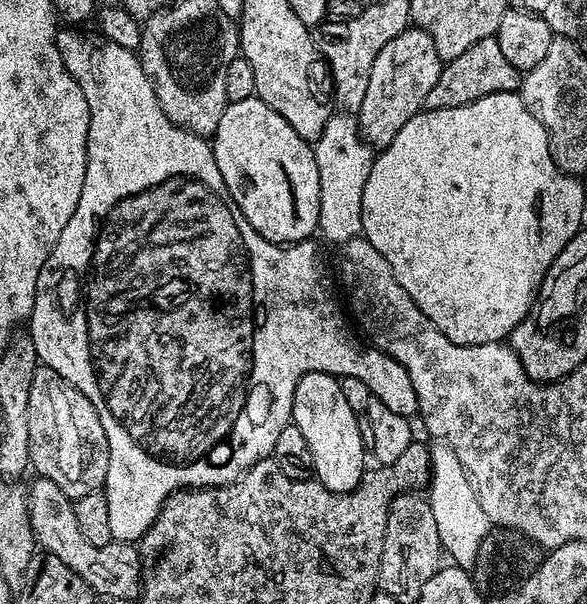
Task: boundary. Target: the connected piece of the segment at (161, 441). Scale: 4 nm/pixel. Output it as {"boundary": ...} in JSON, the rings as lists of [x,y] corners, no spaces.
{"boundary":[[[79,28],[63,29],[55,35],[57,52],[61,52],[65,68],[69,68],[73,80],[81,84],[81,92],[85,92],[85,104],[89,104],[91,109],[87,167],[85,184],[81,184],[81,200],[77,200],[77,208],[73,216],[69,216],[69,224],[65,224],[61,240],[57,240],[49,260],[45,260],[45,268],[41,268],[41,276],[37,276],[35,303],[29,319],[29,337],[37,348],[40,363],[80,390],[93,404],[101,420],[101,428],[105,428],[105,436],[109,440],[109,472],[105,493],[109,504],[109,529],[113,531],[114,541],[138,543],[153,520],[157,520],[163,501],[176,490],[227,486],[262,458],[271,458],[277,435],[281,428],[291,422],[293,392],[301,376],[309,372],[325,372],[339,378],[361,380],[371,389],[372,395],[379,398],[385,408],[389,408],[389,412],[397,412],[397,416],[408,420],[414,419],[419,413],[419,405],[413,380],[409,380],[409,372],[397,360],[393,360],[393,356],[384,354],[370,344],[362,346],[355,339],[356,331],[348,315],[335,310],[335,298],[323,275],[319,250],[314,246],[314,241],[280,244],[265,240],[251,227],[241,208],[237,208],[233,196],[229,196],[229,188],[225,188],[225,180],[217,168],[212,143],[206,138],[190,134],[185,128],[173,124],[169,116],[165,116],[157,100],[157,92],[153,92],[153,84],[149,84],[149,76],[145,76],[141,68],[138,53],[107,41],[98,32],[82,34]]]}

